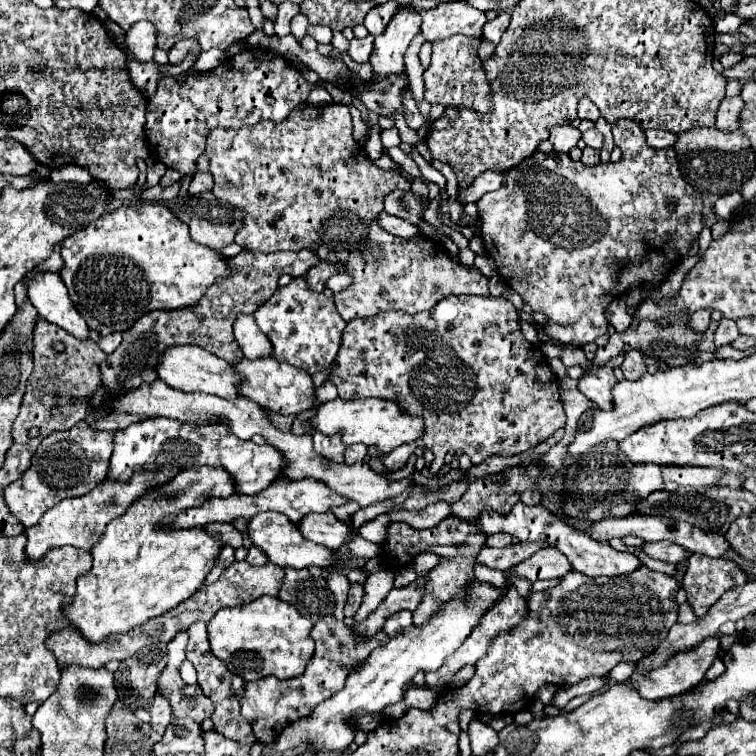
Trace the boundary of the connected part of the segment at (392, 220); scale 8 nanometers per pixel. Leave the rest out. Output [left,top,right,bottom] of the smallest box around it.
[379,213,419,239]

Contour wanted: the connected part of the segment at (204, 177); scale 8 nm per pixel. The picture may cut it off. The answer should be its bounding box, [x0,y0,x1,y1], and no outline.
[189,173,213,195]

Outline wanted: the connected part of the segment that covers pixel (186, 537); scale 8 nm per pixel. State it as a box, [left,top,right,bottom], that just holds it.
[65,467,235,643]

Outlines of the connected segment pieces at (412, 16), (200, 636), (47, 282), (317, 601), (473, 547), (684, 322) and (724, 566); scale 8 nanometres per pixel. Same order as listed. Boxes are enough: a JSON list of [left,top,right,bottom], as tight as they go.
[[369,7,421,77],[187,621,255,745],[27,273,89,341],[279,567,333,623],[413,533,485,623],[591,313,701,367],[681,555,747,619]]

